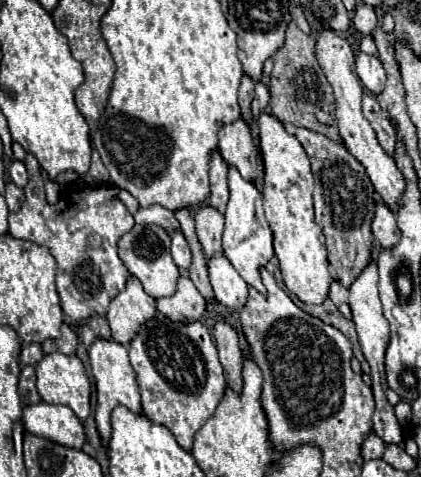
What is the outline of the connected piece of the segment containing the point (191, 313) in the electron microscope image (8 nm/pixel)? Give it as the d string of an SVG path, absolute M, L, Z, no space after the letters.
M180 276L176 292L168 298L158 298L156 308L172 322L198 320L206 310L206 300L202 298L202 294L198 292L190 278Z

